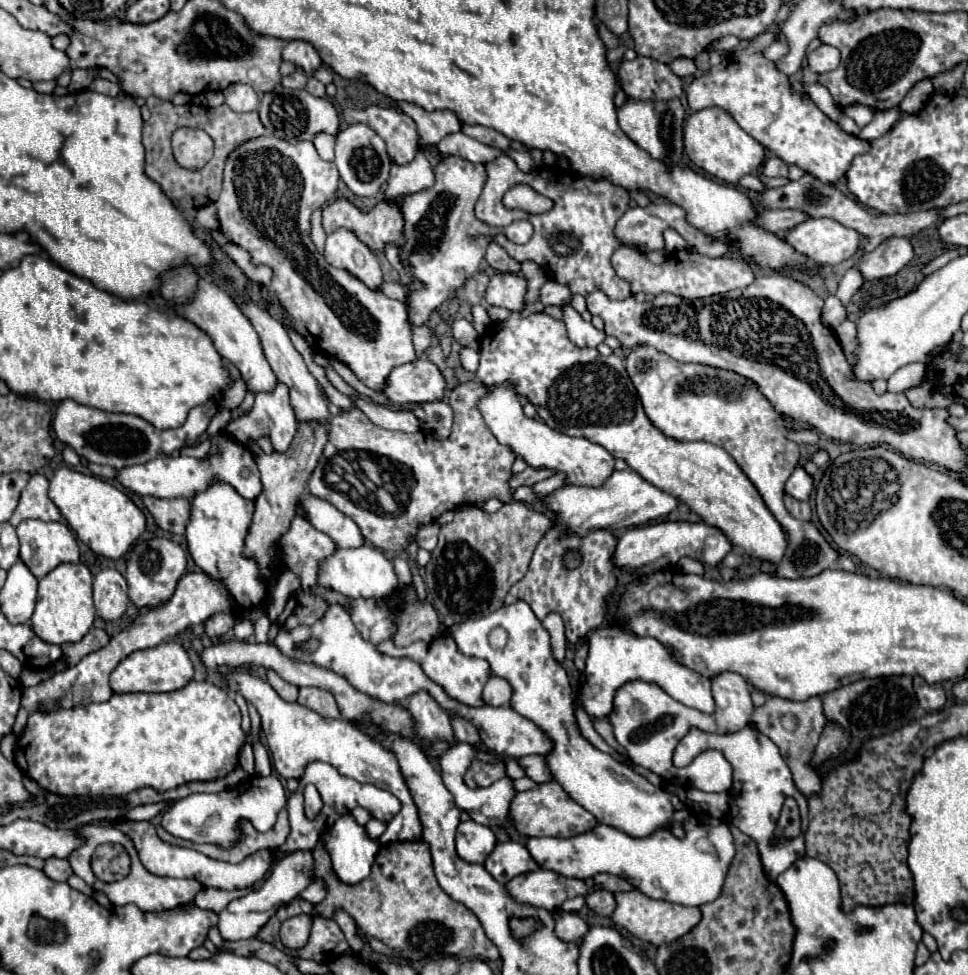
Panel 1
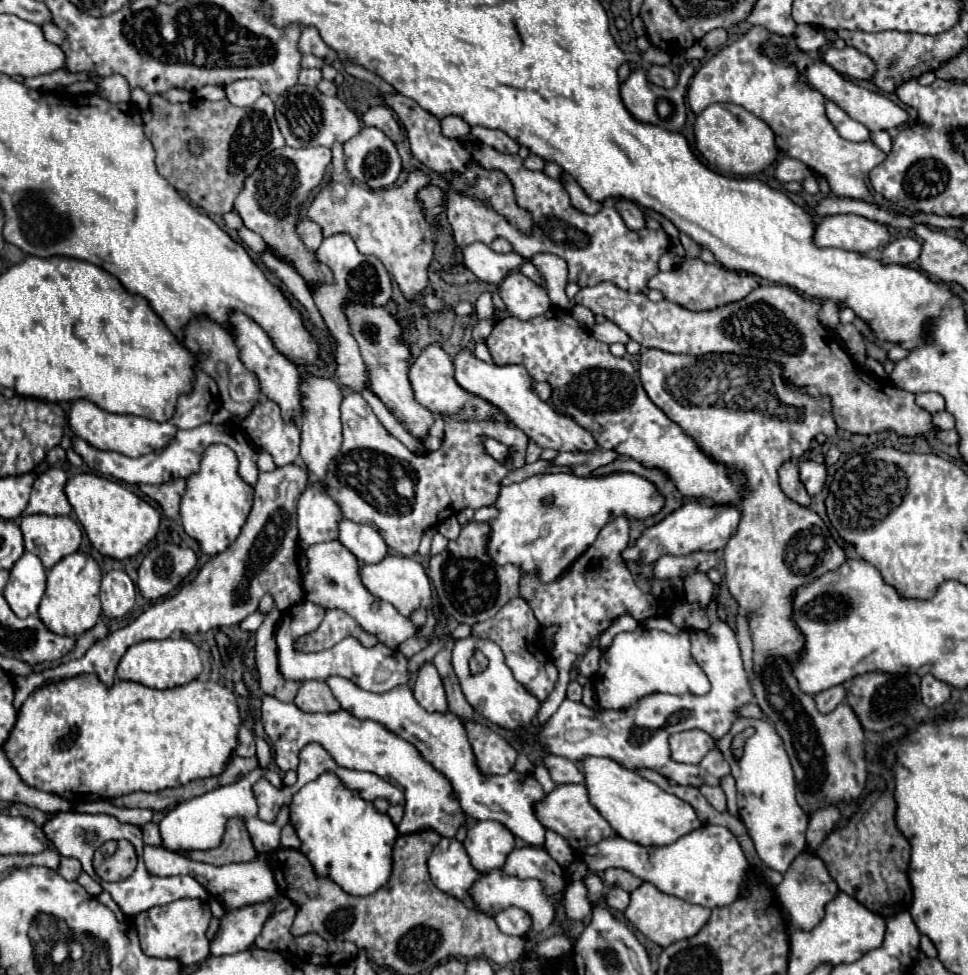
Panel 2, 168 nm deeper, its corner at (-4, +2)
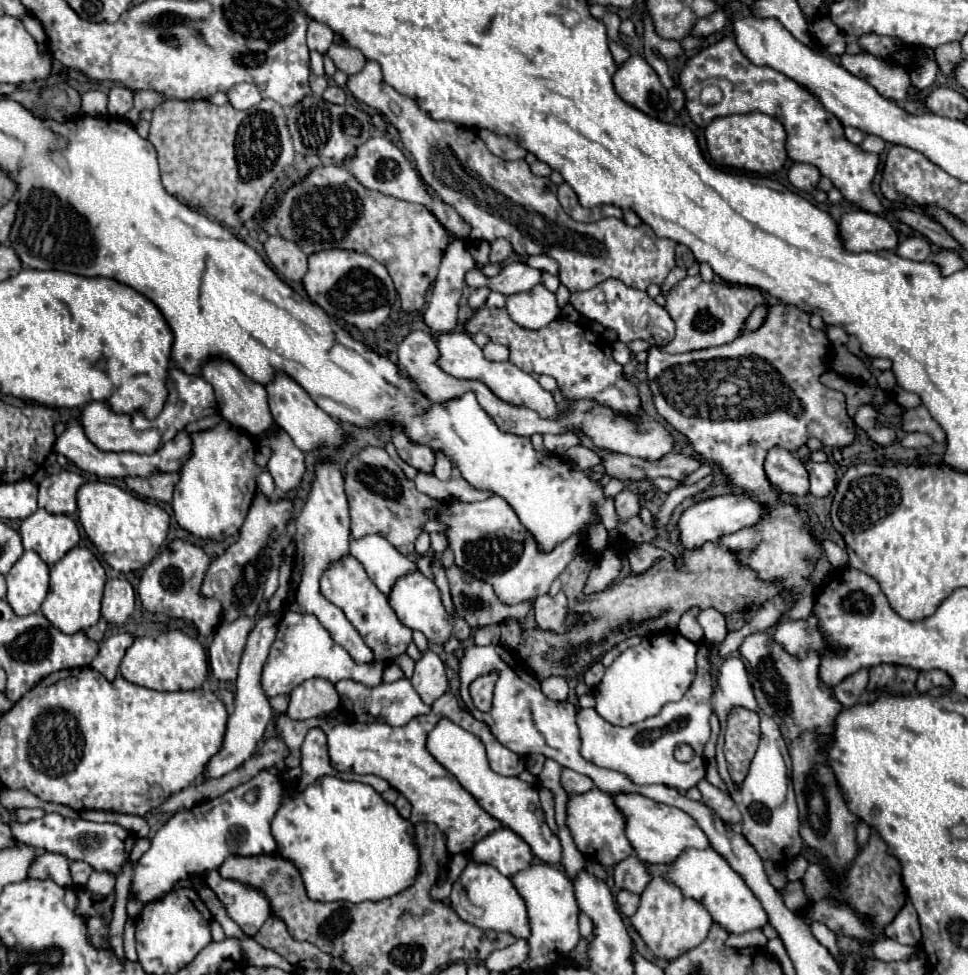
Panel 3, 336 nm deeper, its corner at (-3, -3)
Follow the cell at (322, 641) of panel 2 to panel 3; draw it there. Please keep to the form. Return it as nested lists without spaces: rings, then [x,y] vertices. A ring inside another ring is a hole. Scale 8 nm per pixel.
[[[321,462],[315,468],[315,482],[309,492],[309,498],[303,506],[303,512],[295,520],[297,526],[297,558],[293,562],[293,576],[291,576],[291,588],[287,594],[285,610],[301,612],[301,614],[313,614],[321,626],[331,634],[331,638],[343,646],[351,658],[357,664],[371,664],[373,652],[363,642],[359,632],[353,628],[353,624],[345,618],[345,614],[327,602],[319,592],[319,578],[329,568],[329,564],[343,560],[349,554],[349,508],[347,498],[343,492],[343,476],[339,472],[339,464],[335,462]]]

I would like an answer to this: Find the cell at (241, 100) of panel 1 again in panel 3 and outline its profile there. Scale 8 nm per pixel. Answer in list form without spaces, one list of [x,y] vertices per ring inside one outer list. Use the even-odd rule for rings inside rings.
[[[237,84],[227,92],[227,96],[229,96],[229,102],[233,104],[233,108],[237,108],[237,110],[247,110],[261,102],[261,94],[255,84]]]

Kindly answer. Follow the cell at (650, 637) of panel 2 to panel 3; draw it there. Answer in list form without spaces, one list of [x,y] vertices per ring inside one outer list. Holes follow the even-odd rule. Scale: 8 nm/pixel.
[[[679,632],[649,634],[641,644],[627,648],[605,670],[603,680],[593,690],[595,710],[615,726],[631,726],[643,722],[669,704],[683,698],[695,678],[697,644],[683,638]]]

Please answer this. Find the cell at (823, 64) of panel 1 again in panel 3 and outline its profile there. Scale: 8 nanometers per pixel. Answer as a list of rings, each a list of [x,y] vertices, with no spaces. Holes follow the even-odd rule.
[[[843,54],[841,66],[849,70],[853,76],[867,80],[887,100],[895,100],[897,104],[901,104],[909,98],[911,88],[909,74],[905,68],[897,64],[885,62],[871,54],[857,54],[857,56]]]

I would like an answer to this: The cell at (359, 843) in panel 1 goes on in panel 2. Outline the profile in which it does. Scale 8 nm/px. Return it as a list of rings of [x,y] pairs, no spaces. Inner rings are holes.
[[[322,773],[316,781],[306,783],[292,799],[290,805],[290,823],[296,827],[296,833],[302,841],[300,851],[310,859],[318,875],[334,879],[350,895],[370,895],[382,885],[386,885],[392,871],[392,845],[398,837],[396,825],[388,815],[378,813],[370,801],[356,797],[350,789],[340,787],[340,781],[334,773]]]

